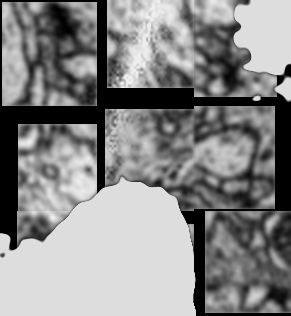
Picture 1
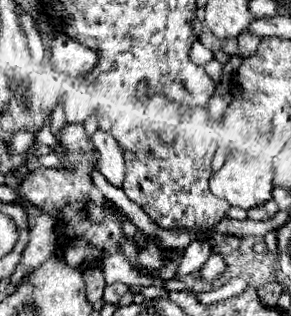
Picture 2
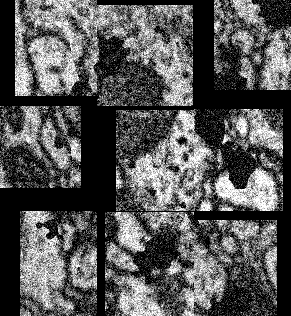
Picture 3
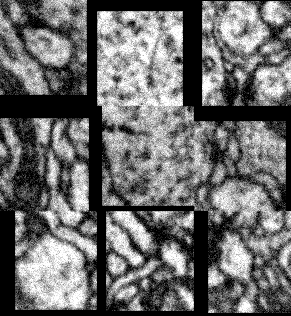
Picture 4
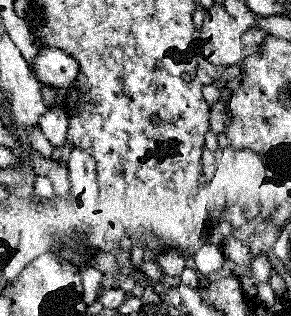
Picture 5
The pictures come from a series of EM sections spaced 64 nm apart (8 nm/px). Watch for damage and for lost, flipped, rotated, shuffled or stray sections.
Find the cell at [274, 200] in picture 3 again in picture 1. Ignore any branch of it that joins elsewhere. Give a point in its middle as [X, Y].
[224, 154]

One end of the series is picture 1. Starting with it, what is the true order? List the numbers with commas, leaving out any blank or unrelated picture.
1, 2, 5, 4, 3

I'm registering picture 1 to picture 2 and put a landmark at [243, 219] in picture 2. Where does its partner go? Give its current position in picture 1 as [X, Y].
[212, 189]

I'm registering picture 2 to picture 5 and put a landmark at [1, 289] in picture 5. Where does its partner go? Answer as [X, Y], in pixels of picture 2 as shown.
[8, 296]

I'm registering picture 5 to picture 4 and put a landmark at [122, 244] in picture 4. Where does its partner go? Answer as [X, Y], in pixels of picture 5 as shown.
[122, 258]

